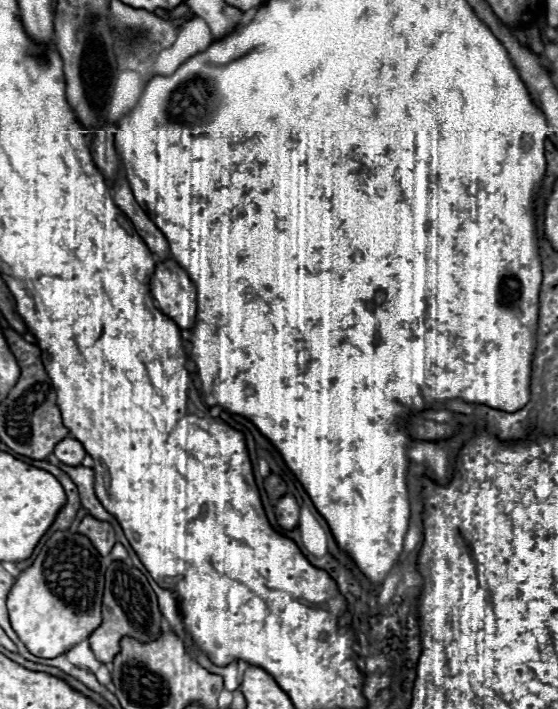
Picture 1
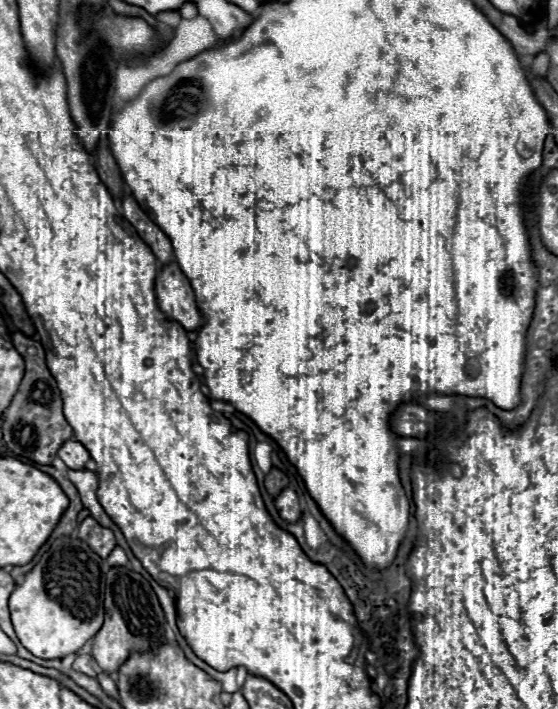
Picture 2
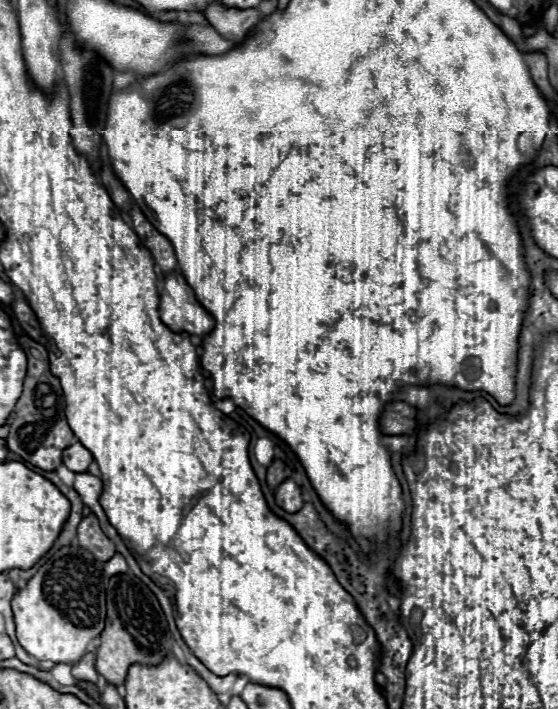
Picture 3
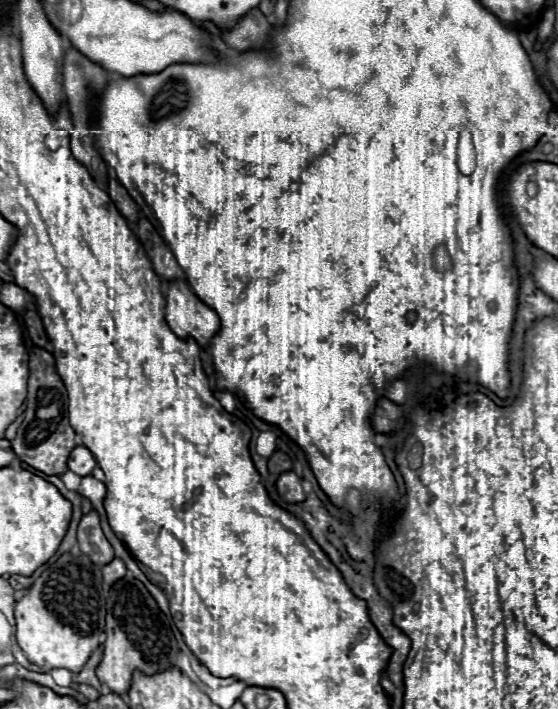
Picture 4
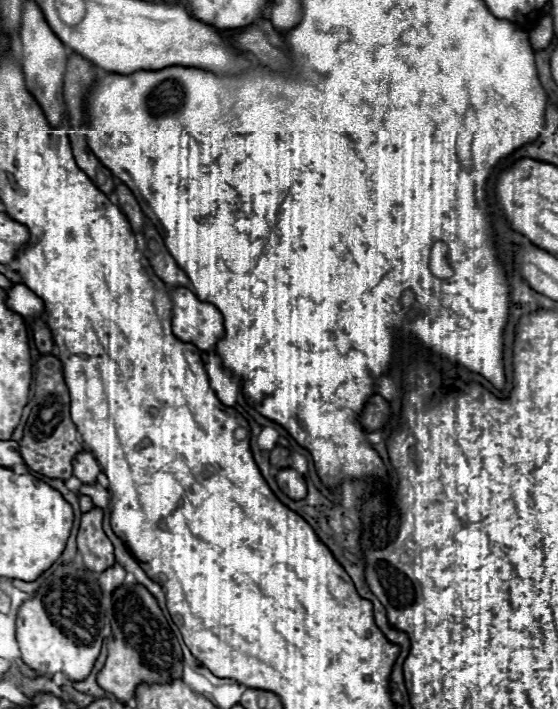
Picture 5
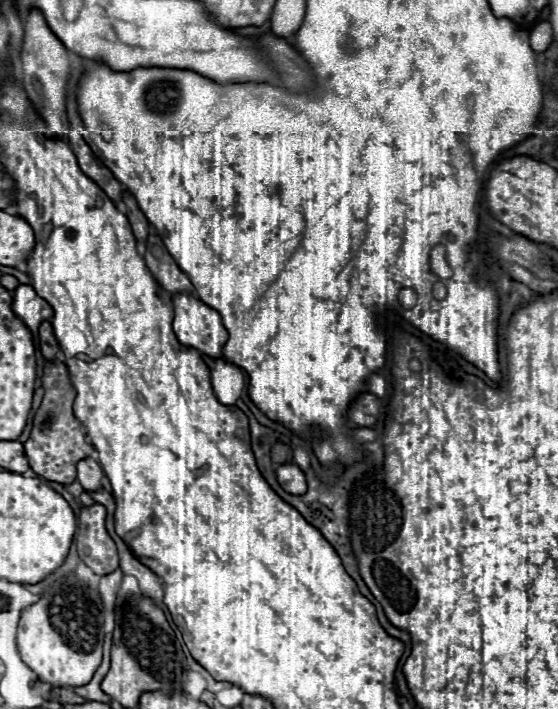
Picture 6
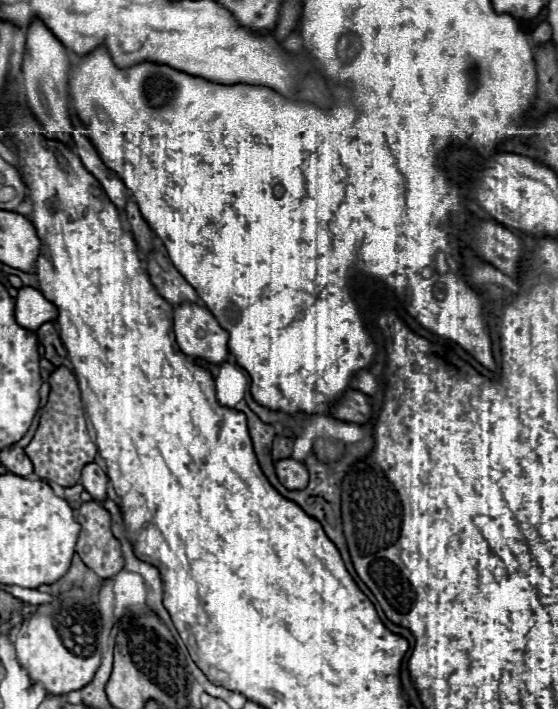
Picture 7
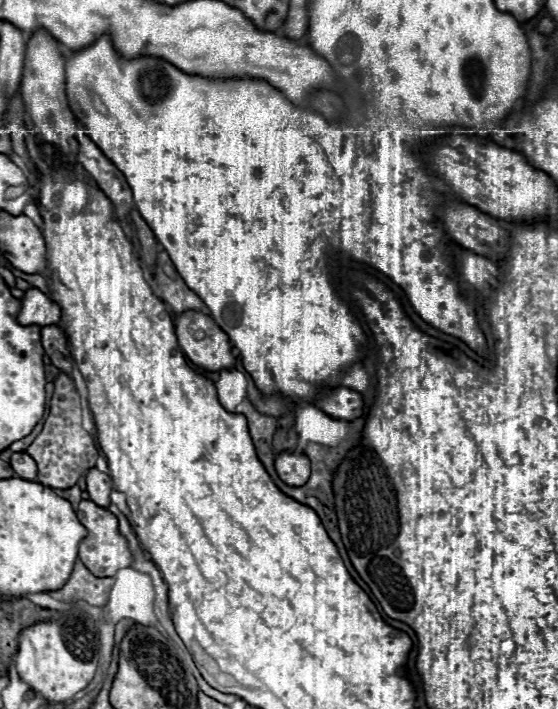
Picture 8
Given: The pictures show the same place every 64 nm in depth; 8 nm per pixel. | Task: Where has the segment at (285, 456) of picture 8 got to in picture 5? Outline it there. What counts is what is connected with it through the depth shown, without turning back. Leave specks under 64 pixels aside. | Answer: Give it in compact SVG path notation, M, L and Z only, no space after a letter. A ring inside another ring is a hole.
M284 468L278 472L276 482L280 486L282 492L286 492L286 496L290 496L292 500L302 500L302 496L306 496L306 484L304 478L292 470L292 468Z

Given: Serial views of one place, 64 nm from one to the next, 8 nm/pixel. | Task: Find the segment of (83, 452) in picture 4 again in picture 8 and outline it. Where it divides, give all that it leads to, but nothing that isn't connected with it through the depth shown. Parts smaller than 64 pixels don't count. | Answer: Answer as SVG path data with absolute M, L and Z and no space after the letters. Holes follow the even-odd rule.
M90 468L86 472L86 490L90 494L90 500L94 500L98 506L108 506L112 492L112 478L106 472Z

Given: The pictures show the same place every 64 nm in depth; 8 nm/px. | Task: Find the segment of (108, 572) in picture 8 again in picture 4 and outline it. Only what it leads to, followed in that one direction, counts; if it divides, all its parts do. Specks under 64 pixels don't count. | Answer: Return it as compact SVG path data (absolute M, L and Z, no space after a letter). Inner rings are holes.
M94 510L86 516L82 516L82 522L78 526L78 544L80 544L80 550L84 554L88 554L94 564L104 566L104 564L112 562L112 558L114 558L114 550L112 550L110 542L106 540L106 536L100 528L100 518Z

